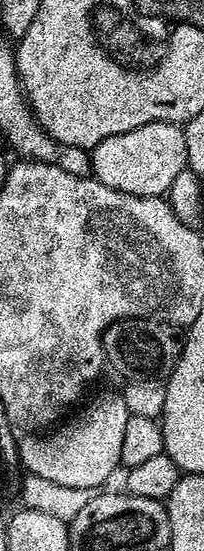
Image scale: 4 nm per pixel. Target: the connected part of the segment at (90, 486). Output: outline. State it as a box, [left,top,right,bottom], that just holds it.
[21,392,129,492]

